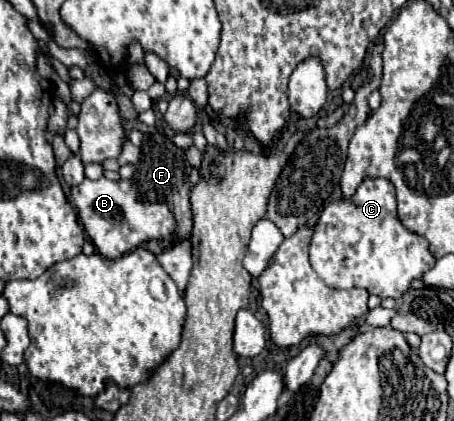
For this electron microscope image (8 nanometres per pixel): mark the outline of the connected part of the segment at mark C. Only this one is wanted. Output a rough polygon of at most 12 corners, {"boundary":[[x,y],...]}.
{"boundary":[[389,180],[319,216],[311,266],[333,288],[401,298],[435,264]]}

